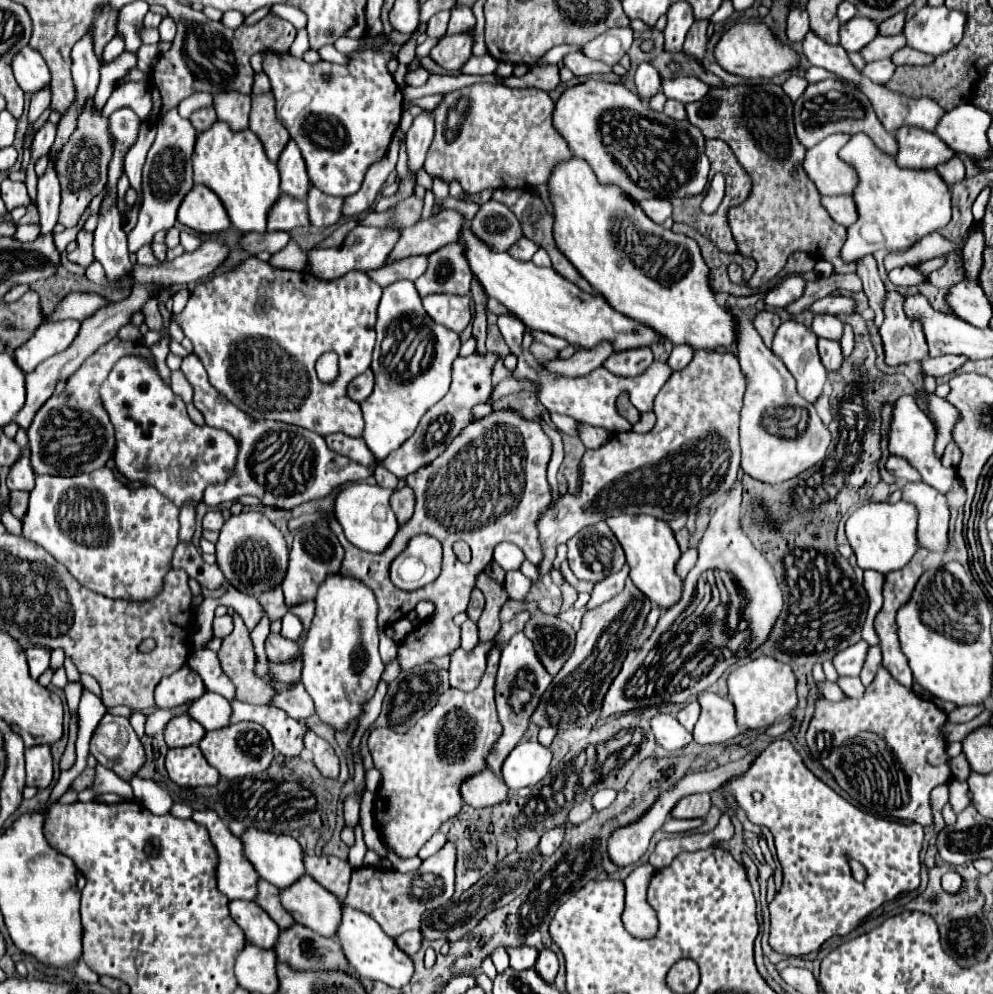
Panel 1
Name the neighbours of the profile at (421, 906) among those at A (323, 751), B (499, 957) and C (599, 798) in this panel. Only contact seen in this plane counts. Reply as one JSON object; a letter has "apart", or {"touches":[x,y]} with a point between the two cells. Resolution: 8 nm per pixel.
{"A":"apart","B":"apart","C":"apart"}

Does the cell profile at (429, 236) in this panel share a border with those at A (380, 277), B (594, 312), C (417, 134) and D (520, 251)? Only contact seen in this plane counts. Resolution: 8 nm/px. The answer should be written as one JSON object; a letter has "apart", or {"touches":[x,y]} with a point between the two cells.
{"A":{"touches":[407,256]},"B":{"touches":[461,231]},"C":"apart","D":"apart"}

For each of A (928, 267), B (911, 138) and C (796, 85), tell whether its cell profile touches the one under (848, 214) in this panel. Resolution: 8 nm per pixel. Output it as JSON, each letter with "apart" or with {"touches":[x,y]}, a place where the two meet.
{"A":"apart","B":"apart","C":"apart"}

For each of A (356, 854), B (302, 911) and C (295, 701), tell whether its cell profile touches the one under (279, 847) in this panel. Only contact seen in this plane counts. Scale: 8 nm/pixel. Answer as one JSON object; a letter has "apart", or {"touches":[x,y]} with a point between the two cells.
{"A":"apart","B":{"touches":[293,884]},"C":"apart"}

